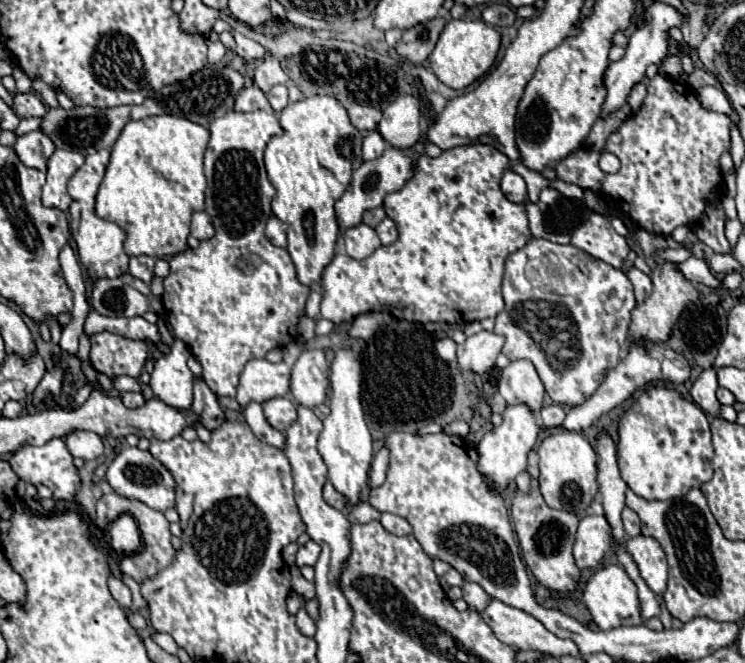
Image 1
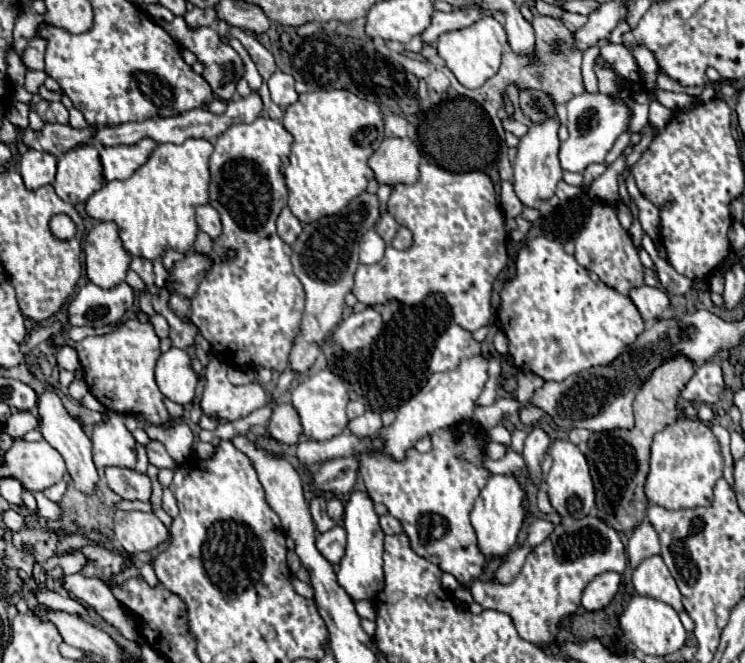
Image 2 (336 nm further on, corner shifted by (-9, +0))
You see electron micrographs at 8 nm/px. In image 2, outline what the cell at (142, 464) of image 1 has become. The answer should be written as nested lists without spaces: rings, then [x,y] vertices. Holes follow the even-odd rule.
[[[108,467],[106,481],[108,481],[108,487],[122,499],[150,501],[152,481],[144,473],[138,473],[134,469],[124,469],[124,467]]]

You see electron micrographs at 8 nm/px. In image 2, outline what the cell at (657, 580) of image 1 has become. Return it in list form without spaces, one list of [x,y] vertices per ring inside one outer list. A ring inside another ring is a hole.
[[[652,555],[652,557],[644,559],[632,571],[632,583],[638,593],[656,597],[658,601],[668,603],[676,611],[682,611],[682,595],[660,555]]]

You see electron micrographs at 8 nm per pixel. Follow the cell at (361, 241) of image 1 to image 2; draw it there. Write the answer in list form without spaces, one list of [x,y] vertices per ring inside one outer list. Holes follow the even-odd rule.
[[[372,229],[360,239],[360,263],[378,263],[384,257],[386,241]]]

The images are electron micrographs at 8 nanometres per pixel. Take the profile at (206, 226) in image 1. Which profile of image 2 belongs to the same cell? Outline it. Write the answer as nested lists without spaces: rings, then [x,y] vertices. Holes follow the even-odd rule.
[[[200,205],[196,209],[196,223],[198,223],[200,231],[210,235],[212,239],[216,239],[222,233],[220,215],[216,213],[216,209],[212,209],[212,205]]]

